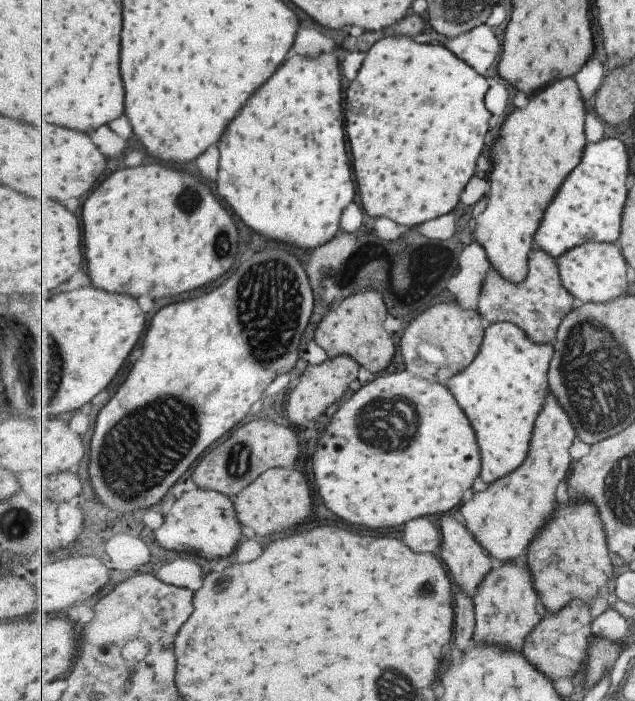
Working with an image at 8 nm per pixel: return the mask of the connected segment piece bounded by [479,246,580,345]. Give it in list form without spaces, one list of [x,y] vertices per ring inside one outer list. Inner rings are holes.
[[[535,246],[530,254],[530,274],[525,283],[507,281],[492,266],[480,296],[479,313],[486,324],[513,323],[537,344],[549,345],[553,338],[557,338],[558,328],[579,304],[563,284],[558,259]]]

